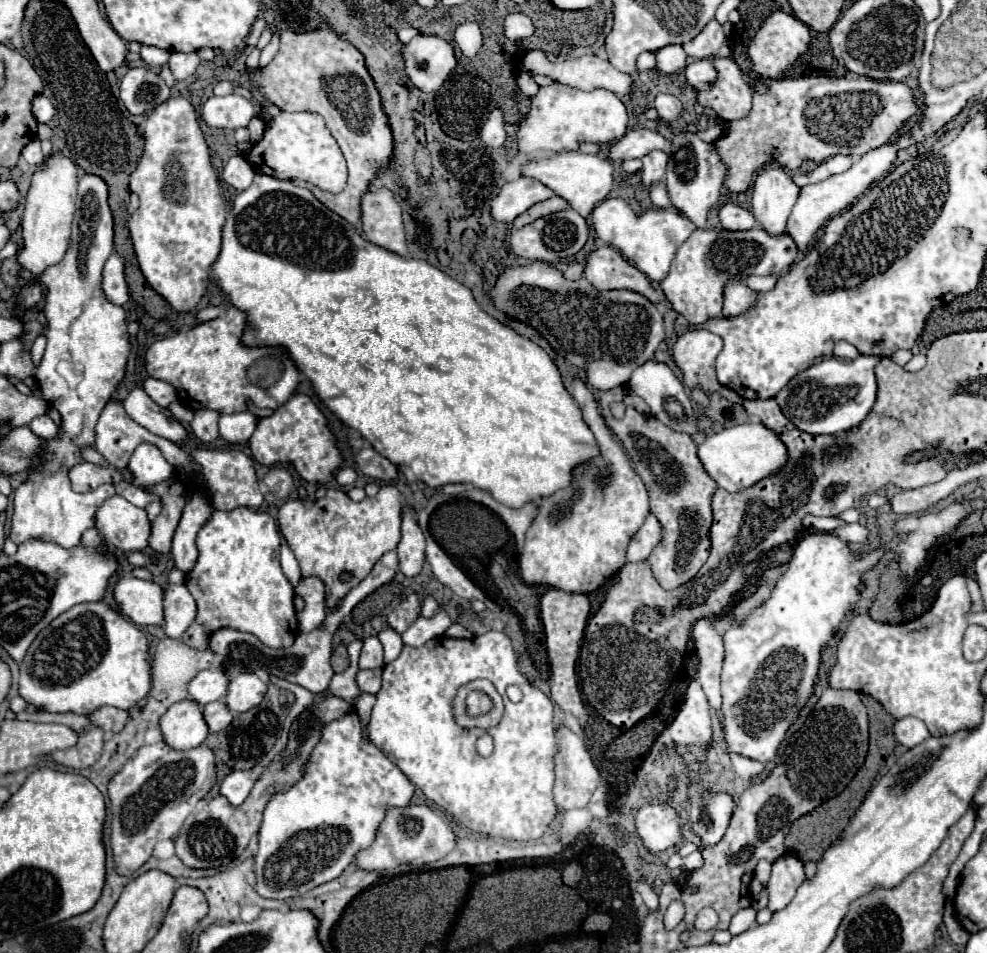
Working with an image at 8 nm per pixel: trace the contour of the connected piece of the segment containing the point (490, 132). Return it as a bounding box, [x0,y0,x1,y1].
[480,109,506,147]

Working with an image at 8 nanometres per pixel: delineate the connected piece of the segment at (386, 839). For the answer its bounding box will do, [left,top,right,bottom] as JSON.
[356,805,454,871]

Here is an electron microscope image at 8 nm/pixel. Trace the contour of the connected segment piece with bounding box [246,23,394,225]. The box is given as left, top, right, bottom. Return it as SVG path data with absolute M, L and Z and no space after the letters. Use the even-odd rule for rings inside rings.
M322 23L318 29L304 33L284 31L274 59L266 67L246 67L246 73L264 101L276 103L282 111L316 111L326 119L330 133L348 161L348 185L336 195L324 193L311 184L308 187L322 205L328 205L330 211L338 213L350 225L356 225L362 219L362 193L366 193L376 173L386 169L394 157L390 119L386 117L380 93L366 69L362 53L350 41L338 37L330 25Z

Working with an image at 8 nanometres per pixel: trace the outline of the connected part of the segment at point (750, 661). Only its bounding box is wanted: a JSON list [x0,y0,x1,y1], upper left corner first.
[722,533,883,763]

